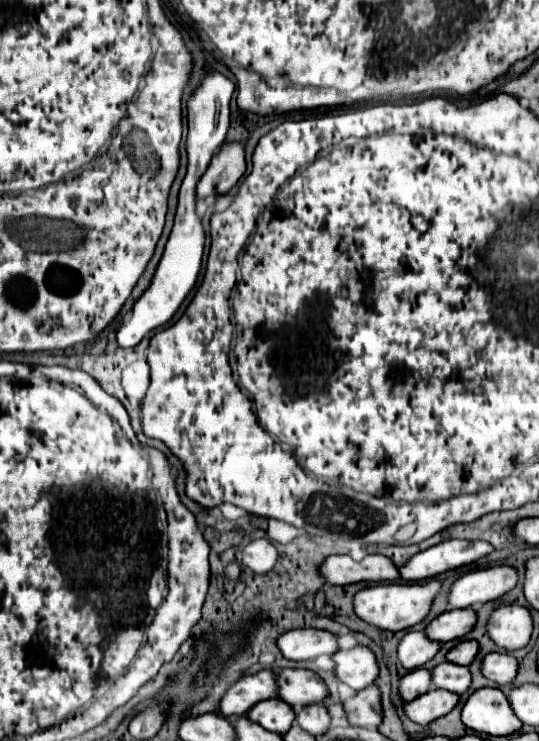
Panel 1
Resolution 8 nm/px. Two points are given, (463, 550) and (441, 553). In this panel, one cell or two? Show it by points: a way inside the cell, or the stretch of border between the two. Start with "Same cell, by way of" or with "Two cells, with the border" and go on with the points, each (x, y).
Same cell, by way of (454, 556)

